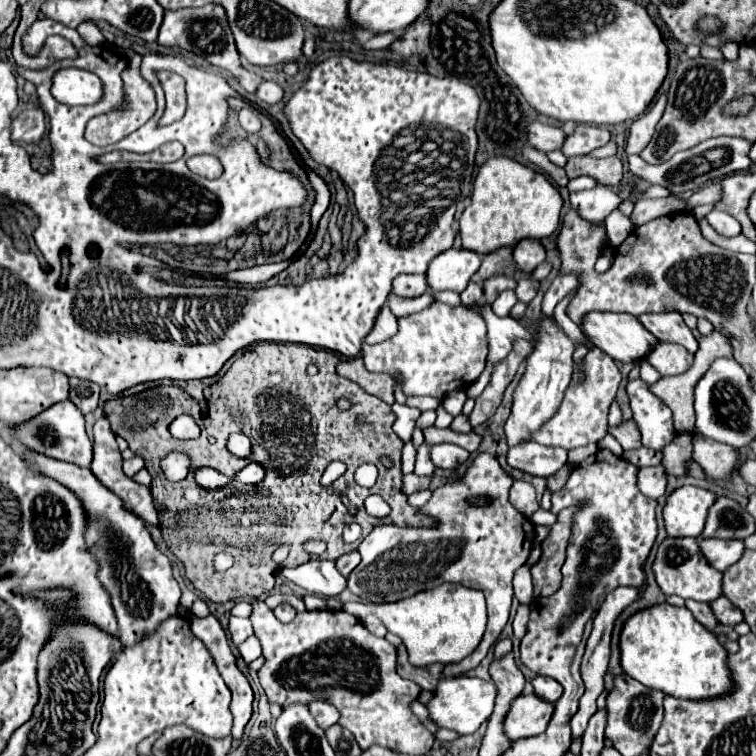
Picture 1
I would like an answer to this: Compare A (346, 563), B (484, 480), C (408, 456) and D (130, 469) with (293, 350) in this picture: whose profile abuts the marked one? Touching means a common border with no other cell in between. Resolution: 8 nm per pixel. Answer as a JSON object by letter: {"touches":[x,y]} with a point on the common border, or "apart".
{"A":{"touches":[344,554]},"B":{"touches":[400,525]},"C":{"touches":[400,460]},"D":{"touches":[141,458]}}

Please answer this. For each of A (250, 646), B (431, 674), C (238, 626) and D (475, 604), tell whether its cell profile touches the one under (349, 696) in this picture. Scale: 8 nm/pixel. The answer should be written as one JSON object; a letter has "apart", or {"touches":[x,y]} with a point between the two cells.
{"A":{"touches":[258,643]},"B":{"touches":[402,676]},"C":{"touches":[251,624]},"D":{"touches":[352,614]}}

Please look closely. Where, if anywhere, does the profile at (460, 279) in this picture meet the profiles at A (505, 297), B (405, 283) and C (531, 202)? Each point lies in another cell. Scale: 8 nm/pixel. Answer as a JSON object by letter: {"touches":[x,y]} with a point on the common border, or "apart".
{"A":"apart","B":{"touches":[426,282]},"C":{"touches":[470,250]}}

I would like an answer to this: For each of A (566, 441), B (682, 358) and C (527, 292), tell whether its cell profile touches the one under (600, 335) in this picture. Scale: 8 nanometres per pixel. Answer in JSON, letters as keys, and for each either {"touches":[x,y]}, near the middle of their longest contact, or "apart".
{"A":{"touches":[605,353]},"B":{"touches":[650,350]},"C":"apart"}

